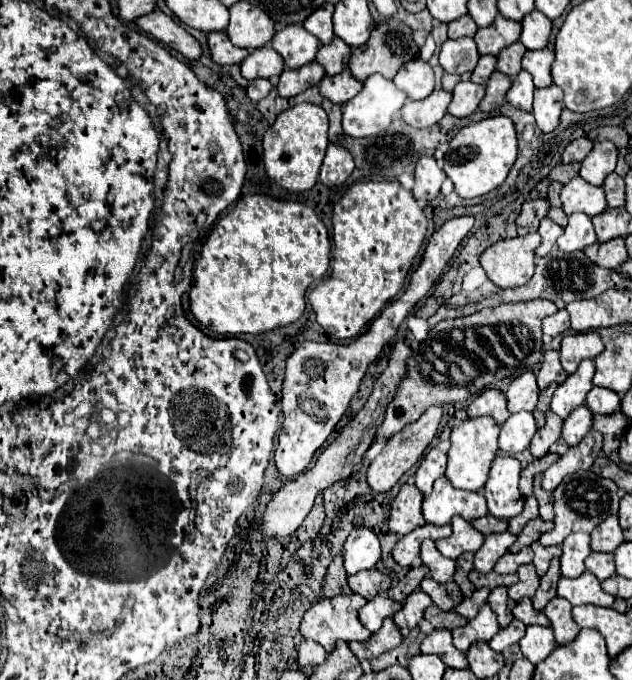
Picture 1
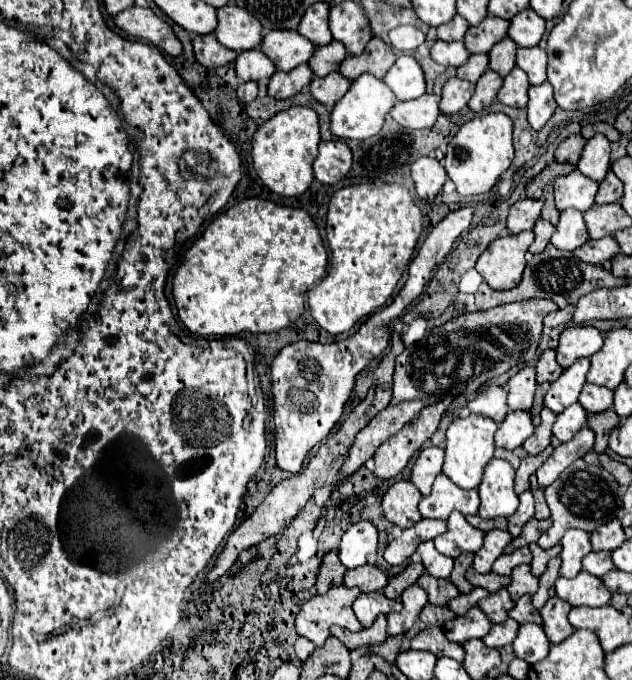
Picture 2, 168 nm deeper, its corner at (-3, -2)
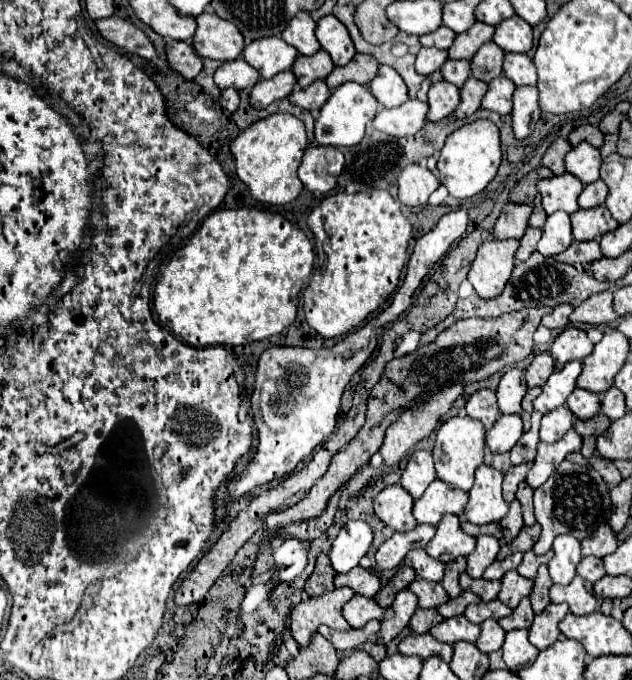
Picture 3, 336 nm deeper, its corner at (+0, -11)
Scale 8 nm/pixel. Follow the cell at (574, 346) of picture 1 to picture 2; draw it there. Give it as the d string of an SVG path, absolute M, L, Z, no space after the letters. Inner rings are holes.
M591 325L569 327L559 337L557 363L563 369L571 367L577 359L595 355L601 347L603 347L603 335L595 327L591 327Z

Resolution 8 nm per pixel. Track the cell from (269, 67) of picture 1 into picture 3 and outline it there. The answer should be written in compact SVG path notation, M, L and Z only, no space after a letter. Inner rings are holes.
M236 58L232 62L224 62L216 72L214 72L214 82L220 90L224 88L252 88L258 82L258 72L246 64L244 58Z

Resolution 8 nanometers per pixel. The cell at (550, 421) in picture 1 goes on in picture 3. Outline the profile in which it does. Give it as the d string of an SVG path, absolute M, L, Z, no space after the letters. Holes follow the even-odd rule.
M532 412L532 428L524 432L518 440L518 444L510 450L510 460L512 464L522 464L522 462L532 462L536 456L536 446L538 446L538 430L540 430L540 412Z

